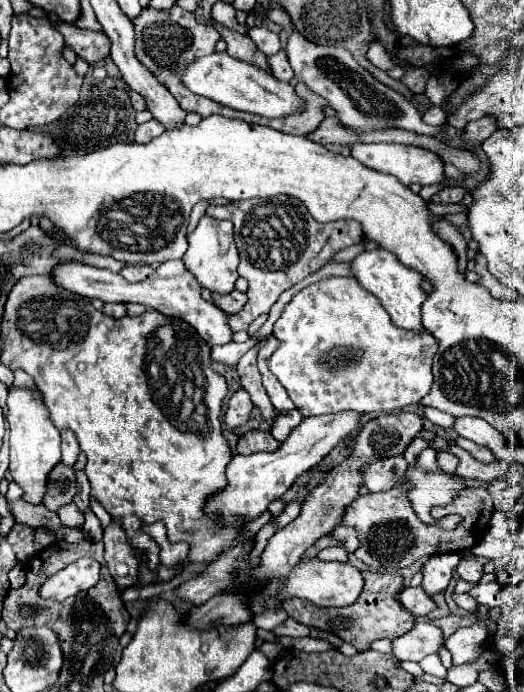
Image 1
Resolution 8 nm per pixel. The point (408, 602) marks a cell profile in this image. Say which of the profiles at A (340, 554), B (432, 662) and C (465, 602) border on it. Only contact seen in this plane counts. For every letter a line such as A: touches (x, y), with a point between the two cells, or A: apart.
A: apart
B: apart
C: apart

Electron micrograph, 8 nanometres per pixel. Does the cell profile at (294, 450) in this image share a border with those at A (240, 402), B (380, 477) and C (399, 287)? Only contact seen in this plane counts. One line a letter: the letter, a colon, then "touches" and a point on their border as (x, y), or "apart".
A: apart
B: apart
C: apart

